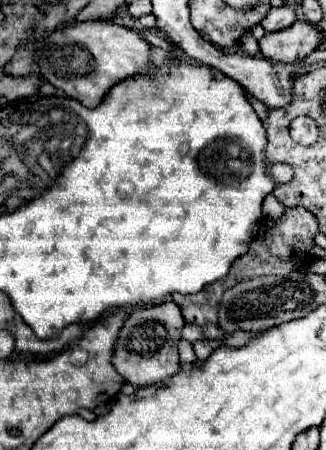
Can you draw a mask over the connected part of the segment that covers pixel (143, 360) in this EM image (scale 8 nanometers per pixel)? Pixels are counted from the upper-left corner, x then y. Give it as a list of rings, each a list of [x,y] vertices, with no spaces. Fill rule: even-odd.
[[[165,299],[163,303],[151,307],[135,307],[131,315],[125,319],[119,337],[115,341],[111,363],[117,373],[131,383],[133,387],[149,387],[155,383],[165,381],[167,377],[177,373],[177,343],[181,339],[181,329],[185,319],[179,307]]]

